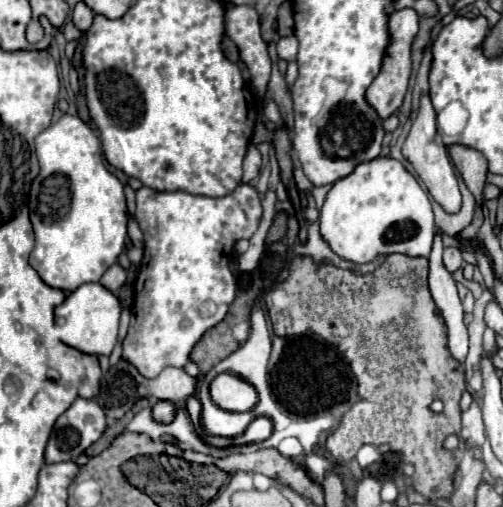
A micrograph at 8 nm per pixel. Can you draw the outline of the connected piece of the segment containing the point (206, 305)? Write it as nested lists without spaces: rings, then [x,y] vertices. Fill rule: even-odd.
[[[241,183],[225,197],[199,197],[185,191],[159,193],[149,187],[141,187],[135,197],[135,221],[143,231],[143,263],[135,281],[135,301],[131,307],[129,333],[123,341],[123,359],[133,363],[147,379],[159,375],[167,365],[185,367],[189,353],[203,333],[215,327],[235,299],[235,277],[229,271],[229,253],[241,237],[251,237],[261,219],[261,199],[257,191]]]

